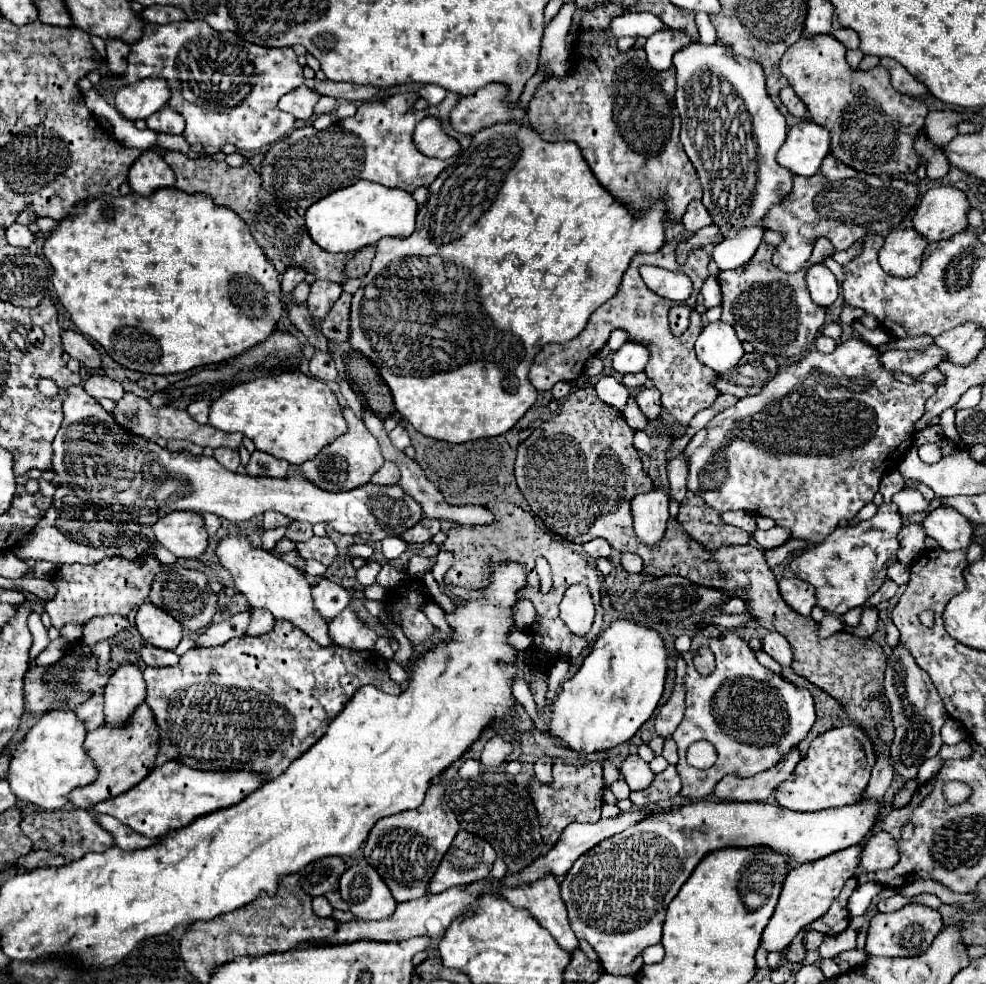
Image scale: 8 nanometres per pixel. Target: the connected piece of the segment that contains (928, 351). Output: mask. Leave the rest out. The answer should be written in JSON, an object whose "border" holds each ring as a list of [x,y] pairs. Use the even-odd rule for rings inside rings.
{"border":[[[935,344],[921,350],[887,350],[881,354],[881,364],[889,372],[907,372],[911,378],[935,368],[947,358],[947,352]]]}

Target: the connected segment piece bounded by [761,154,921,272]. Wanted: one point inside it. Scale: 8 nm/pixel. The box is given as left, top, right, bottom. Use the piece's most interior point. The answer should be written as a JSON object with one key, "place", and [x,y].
{"place":[843,205]}

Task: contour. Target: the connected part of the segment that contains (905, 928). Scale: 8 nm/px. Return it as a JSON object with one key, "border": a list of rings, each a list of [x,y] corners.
{"border":[[[907,904],[897,912],[891,914],[881,914],[877,912],[869,924],[869,934],[867,934],[867,954],[871,956],[919,956],[923,954],[933,938],[941,932],[943,920],[941,914],[933,908],[921,906],[921,904]]]}

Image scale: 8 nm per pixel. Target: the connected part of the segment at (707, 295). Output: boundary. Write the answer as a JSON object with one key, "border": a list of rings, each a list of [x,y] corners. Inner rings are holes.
{"border":[[[709,276],[703,284],[703,290],[701,290],[703,298],[705,298],[705,306],[717,306],[721,302],[721,290],[719,290],[719,284],[713,276]]]}

